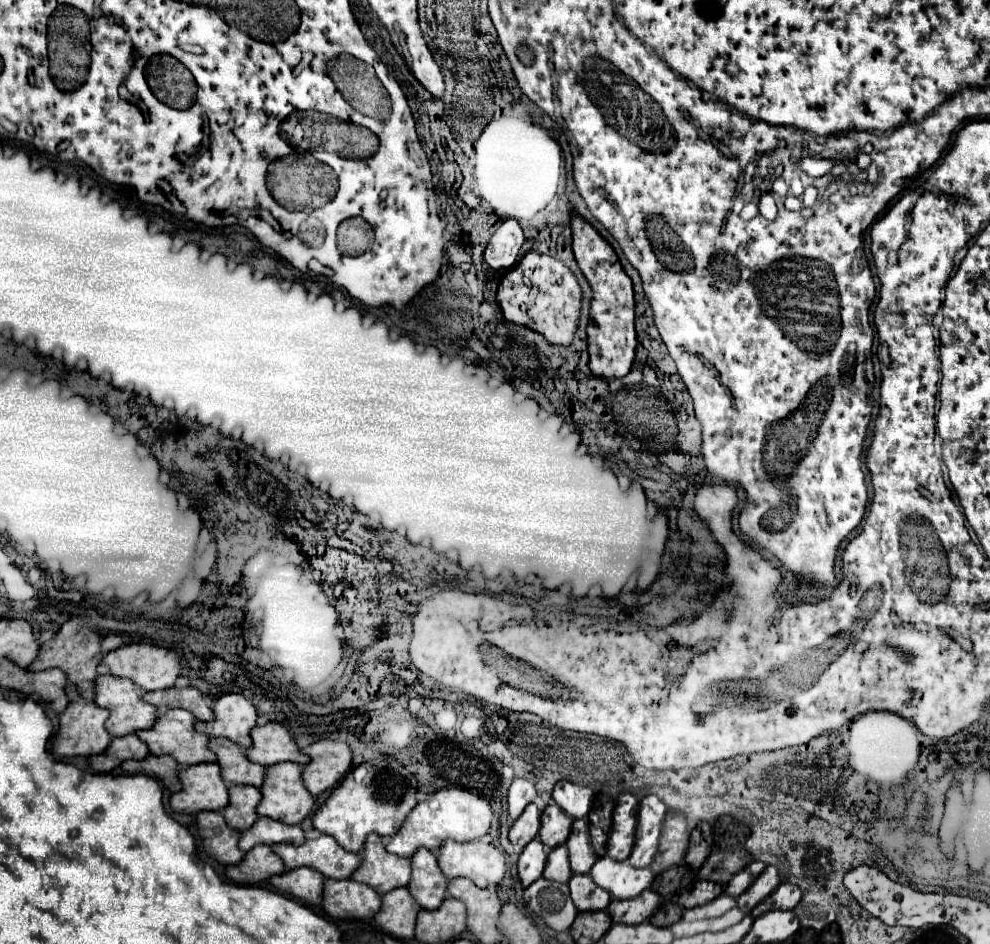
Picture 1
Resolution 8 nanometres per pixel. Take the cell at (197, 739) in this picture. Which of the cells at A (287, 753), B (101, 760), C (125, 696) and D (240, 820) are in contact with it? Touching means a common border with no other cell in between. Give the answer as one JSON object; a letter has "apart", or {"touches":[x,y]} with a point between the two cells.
{"A":"apart","B":{"touches":[143,741]},"C":{"touches":[151,726]},"D":"apart"}

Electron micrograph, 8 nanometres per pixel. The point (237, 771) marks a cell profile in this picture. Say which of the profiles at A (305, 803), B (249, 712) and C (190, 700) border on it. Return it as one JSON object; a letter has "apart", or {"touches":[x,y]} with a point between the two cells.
{"A":{"touches":[264,778]},"B":{"touches":[230,740]},"C":"apart"}

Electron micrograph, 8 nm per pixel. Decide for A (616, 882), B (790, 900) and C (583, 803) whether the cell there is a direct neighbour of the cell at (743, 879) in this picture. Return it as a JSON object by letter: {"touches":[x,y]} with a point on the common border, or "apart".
{"A":"apart","B":"apart","C":"apart"}

